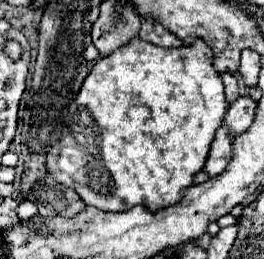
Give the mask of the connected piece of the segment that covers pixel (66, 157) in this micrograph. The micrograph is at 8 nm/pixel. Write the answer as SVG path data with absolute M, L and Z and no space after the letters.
M134 38L130 44L118 48L110 56L100 58L96 62L94 70L84 80L80 94L72 102L72 114L70 114L72 118L68 120L68 126L64 128L60 142L56 146L52 146L52 150L50 150L48 160L46 160L46 170L54 178L58 178L60 184L78 190L80 198L88 206L94 206L94 208L106 210L106 212L124 212L124 210L130 210L132 206L138 206L138 204L146 206L150 212L156 212L156 210L162 210L162 208L168 208L168 206L174 206L176 202L180 202L184 190L194 184L194 174L198 174L204 168L214 134L224 120L224 110L228 110L228 102L224 98L224 86L220 82L220 74L212 66L212 58L214 58L214 54L206 46L204 40L196 40L192 46L182 46L182 48L160 48L160 46L154 46L154 44L144 42L140 38Z

